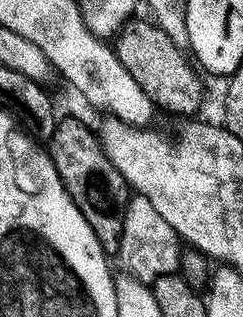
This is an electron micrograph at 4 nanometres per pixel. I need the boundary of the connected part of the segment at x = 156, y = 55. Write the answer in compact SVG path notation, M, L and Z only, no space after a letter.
M135 17L120 27L112 45L120 64L128 68L128 76L144 88L144 92L159 111L167 110L170 114L190 114L194 106L202 102L202 82L198 79L199 71L192 67L191 59L185 58L183 47L178 46L158 27L157 22Z

